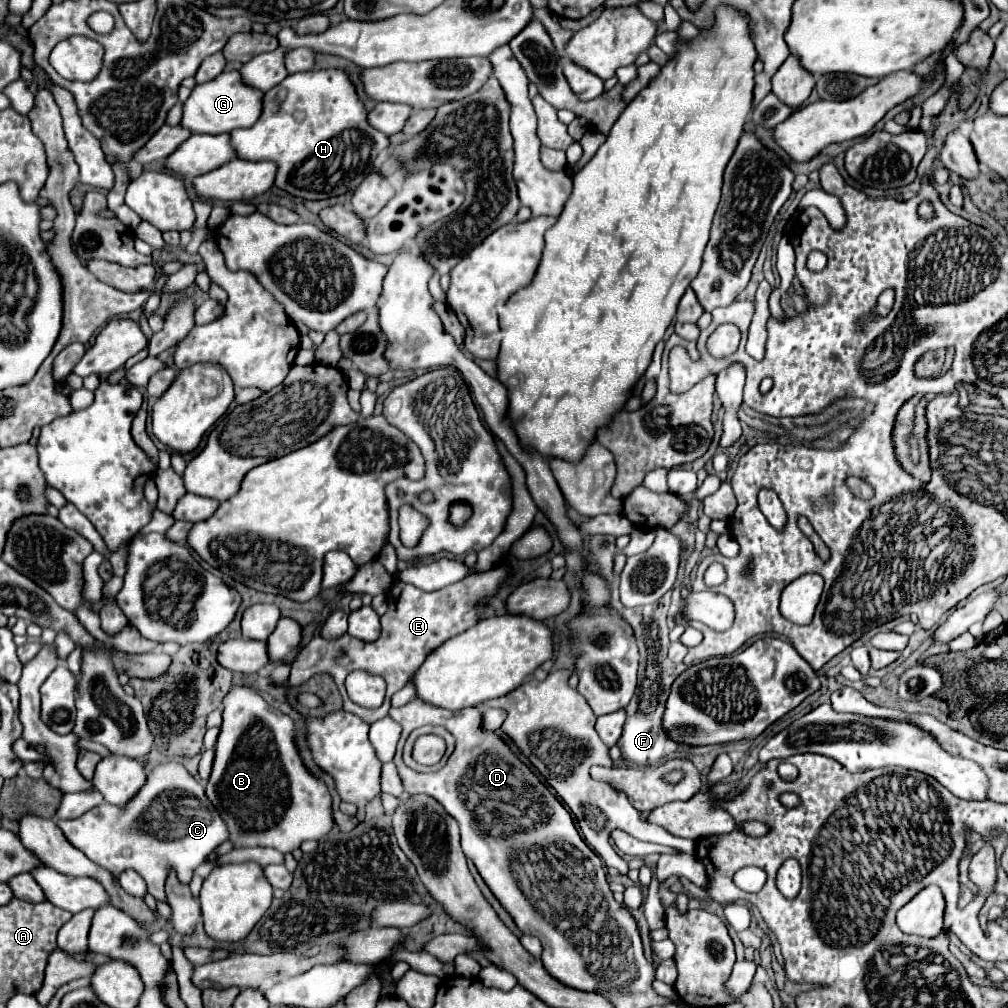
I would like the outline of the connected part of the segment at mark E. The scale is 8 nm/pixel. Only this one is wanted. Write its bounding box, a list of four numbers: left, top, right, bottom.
[289,565,511,723]

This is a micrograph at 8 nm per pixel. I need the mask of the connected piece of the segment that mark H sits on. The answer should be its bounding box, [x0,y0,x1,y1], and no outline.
[229,69,387,201]

